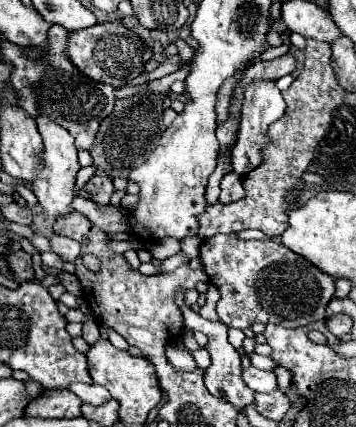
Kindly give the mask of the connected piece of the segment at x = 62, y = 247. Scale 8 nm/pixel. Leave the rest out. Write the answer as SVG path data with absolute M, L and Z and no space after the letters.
M52 236L50 246L52 246L52 252L58 254L64 262L74 262L76 256L80 256L80 244L76 244L66 236Z

